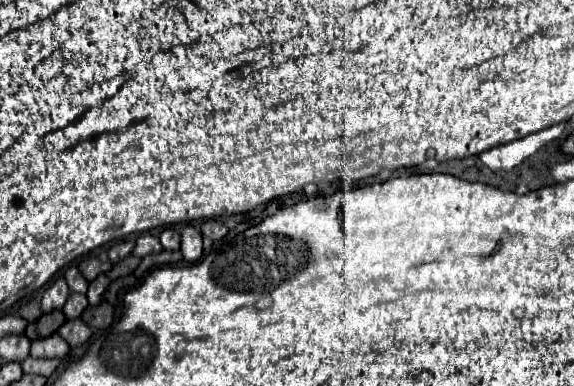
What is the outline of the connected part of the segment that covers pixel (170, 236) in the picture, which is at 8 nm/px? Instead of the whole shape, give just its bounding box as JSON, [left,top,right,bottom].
[159,228,181,250]

